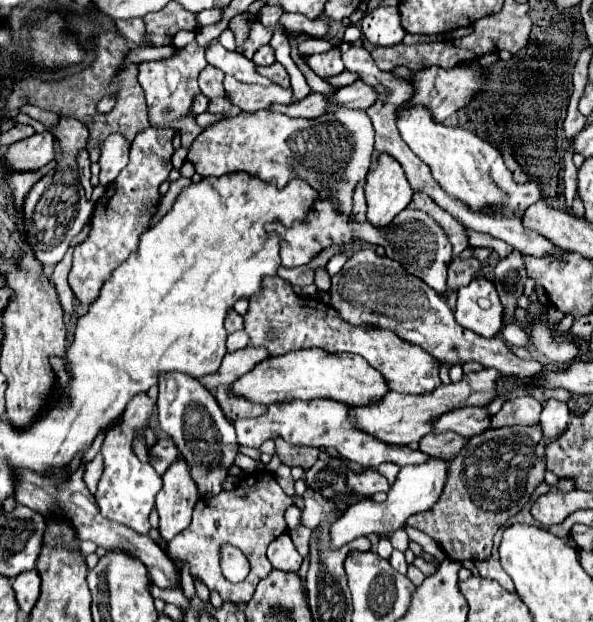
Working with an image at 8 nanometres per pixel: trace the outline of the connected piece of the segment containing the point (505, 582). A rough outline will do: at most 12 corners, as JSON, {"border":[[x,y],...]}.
{"border":[[496,533],[489,560],[478,561],[482,577],[498,581],[506,591],[515,591],[499,559],[503,533]]}

